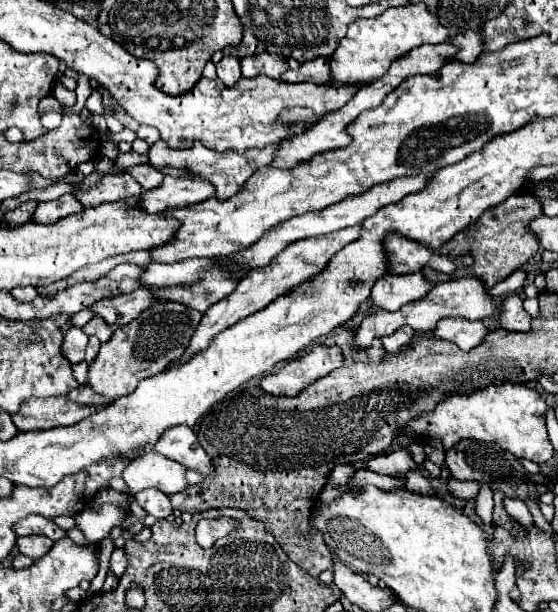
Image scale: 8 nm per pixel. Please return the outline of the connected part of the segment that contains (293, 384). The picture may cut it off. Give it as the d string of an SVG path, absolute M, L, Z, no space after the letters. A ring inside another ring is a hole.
M314 344L306 354L296 360L290 360L278 372L266 376L260 382L260 388L272 396L296 396L302 388L324 378L332 370L344 364L344 354L340 346Z

